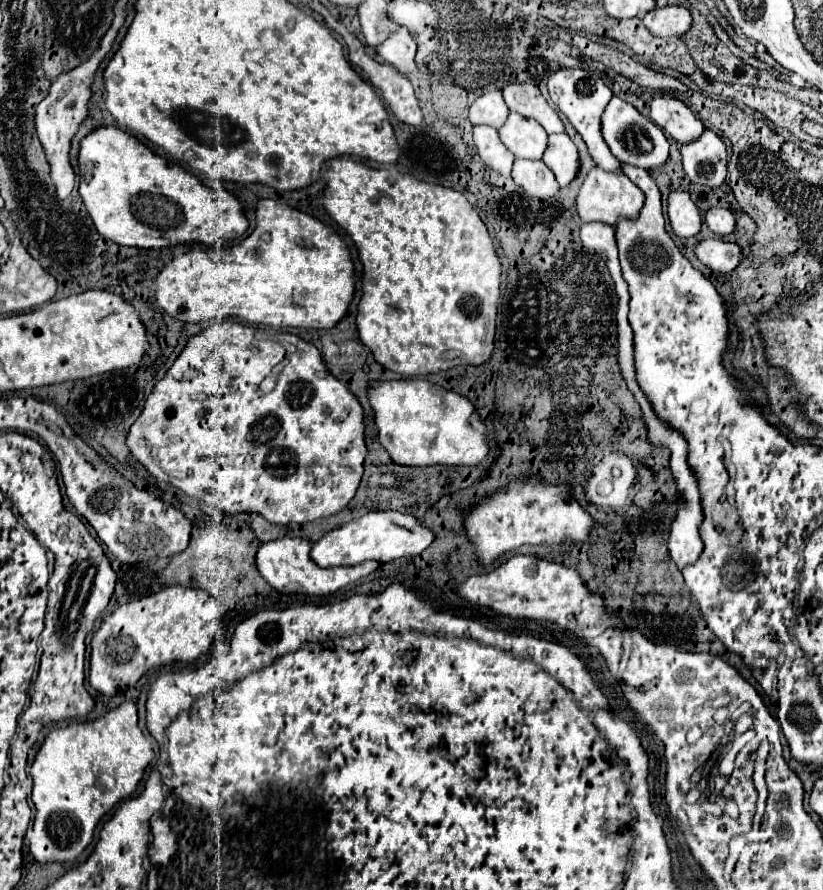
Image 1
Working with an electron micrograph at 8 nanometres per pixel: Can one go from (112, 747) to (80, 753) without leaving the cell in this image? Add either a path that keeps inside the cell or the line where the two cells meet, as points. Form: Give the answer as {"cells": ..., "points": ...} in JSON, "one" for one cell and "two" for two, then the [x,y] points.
{"cells":"one","points":[[96,750]]}

